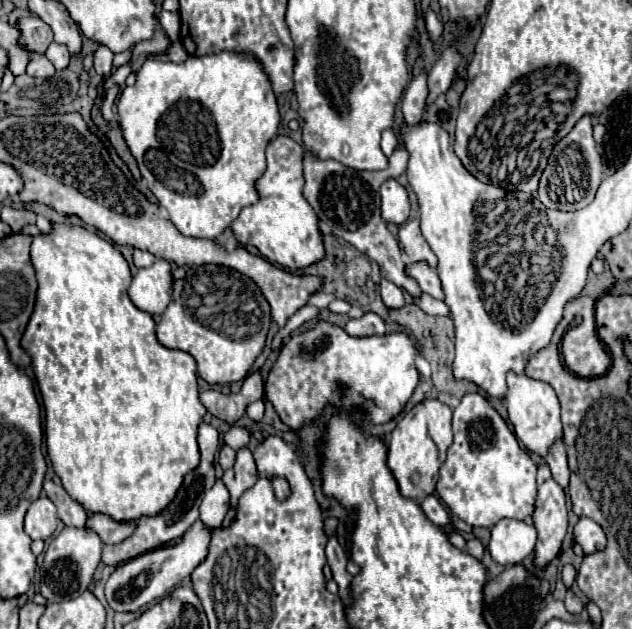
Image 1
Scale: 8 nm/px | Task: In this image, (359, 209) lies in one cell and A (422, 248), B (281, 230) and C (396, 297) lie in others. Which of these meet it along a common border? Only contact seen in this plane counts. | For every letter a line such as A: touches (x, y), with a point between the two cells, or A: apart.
A: touches (401, 249)
B: touches (303, 193)
C: touches (392, 282)

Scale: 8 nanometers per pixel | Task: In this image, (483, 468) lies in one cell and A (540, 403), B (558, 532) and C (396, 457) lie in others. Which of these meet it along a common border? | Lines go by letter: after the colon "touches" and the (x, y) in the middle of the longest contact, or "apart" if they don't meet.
A: touches (520, 441)
B: touches (535, 501)
C: touches (446, 452)

